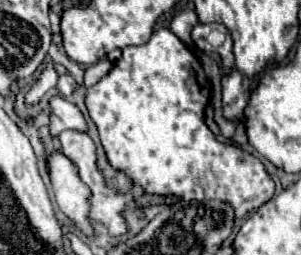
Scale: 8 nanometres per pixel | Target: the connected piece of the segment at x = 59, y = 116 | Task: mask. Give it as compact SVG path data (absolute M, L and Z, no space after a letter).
M58 95L50 101L50 107L52 107L52 113L50 113L50 133L52 135L62 133L64 129L76 129L80 133L88 133L88 123L82 111L74 103Z

